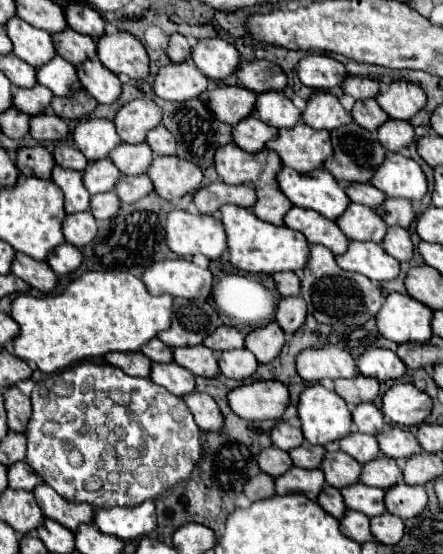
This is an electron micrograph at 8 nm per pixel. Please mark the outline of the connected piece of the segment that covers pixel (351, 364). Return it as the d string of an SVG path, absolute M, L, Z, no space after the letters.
M336 344L302 350L296 356L296 370L306 382L318 382L322 378L354 378L358 374L354 358Z

